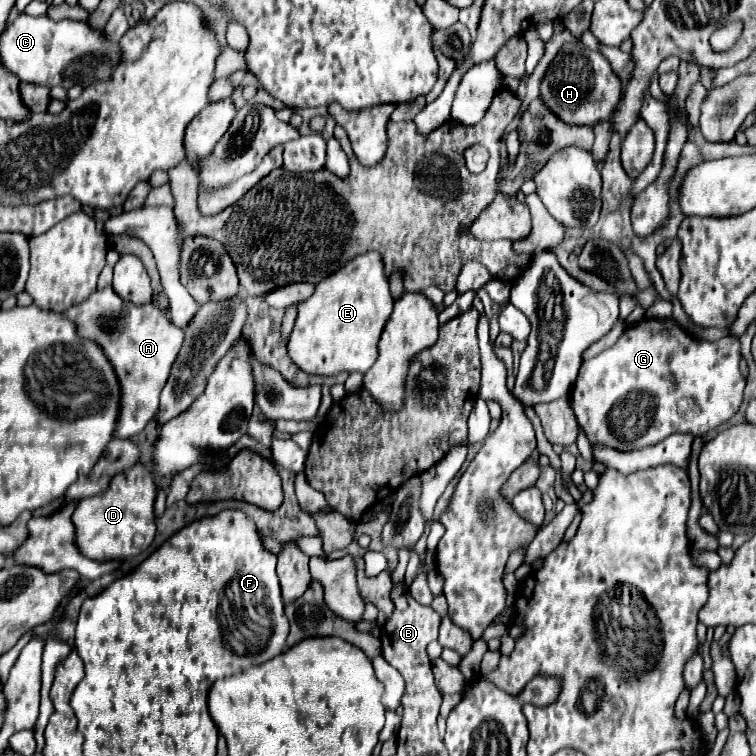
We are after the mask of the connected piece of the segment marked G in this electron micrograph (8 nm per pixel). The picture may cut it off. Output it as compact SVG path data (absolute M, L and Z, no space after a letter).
M642 318L636 326L626 328L612 348L582 364L570 394L570 406L590 438L590 444L606 444L610 448L630 452L658 444L676 432L702 436L718 428L738 412L744 384L746 380L740 372L740 342L736 336L706 342L688 336L674 320Z

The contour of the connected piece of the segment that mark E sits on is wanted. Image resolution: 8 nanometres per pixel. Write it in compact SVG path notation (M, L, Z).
M360 254L332 276L320 280L312 298L298 306L298 318L286 346L288 356L306 374L364 374L378 358L378 340L392 314L392 306L394 298L388 290L380 254Z

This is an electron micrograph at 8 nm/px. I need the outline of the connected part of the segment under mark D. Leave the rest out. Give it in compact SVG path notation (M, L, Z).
M138 462L134 468L116 474L104 494L80 500L72 516L80 552L92 560L126 560L144 552L152 544L156 532L156 492L154 476Z

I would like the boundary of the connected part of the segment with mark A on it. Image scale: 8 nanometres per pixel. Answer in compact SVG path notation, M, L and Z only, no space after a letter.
M112 286L92 292L84 302L70 306L66 312L76 324L76 334L84 340L94 340L112 364L120 382L120 410L114 436L132 438L156 416L160 392L168 380L172 362L182 344L182 330L176 328L168 318L152 304L136 306L122 300Z

